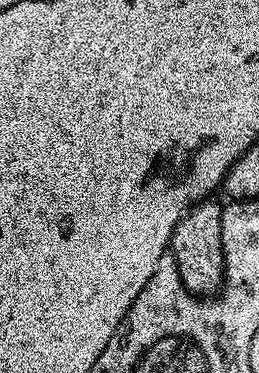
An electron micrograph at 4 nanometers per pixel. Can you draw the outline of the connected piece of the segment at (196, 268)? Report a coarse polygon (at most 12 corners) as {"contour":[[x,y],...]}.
{"contour":[[196,203],[172,233],[170,253],[191,294],[224,284],[222,212]]}

